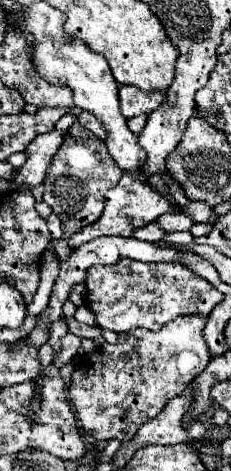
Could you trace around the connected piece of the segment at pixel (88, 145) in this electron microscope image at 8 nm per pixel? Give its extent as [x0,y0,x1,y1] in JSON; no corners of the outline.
[43,134,123,260]

